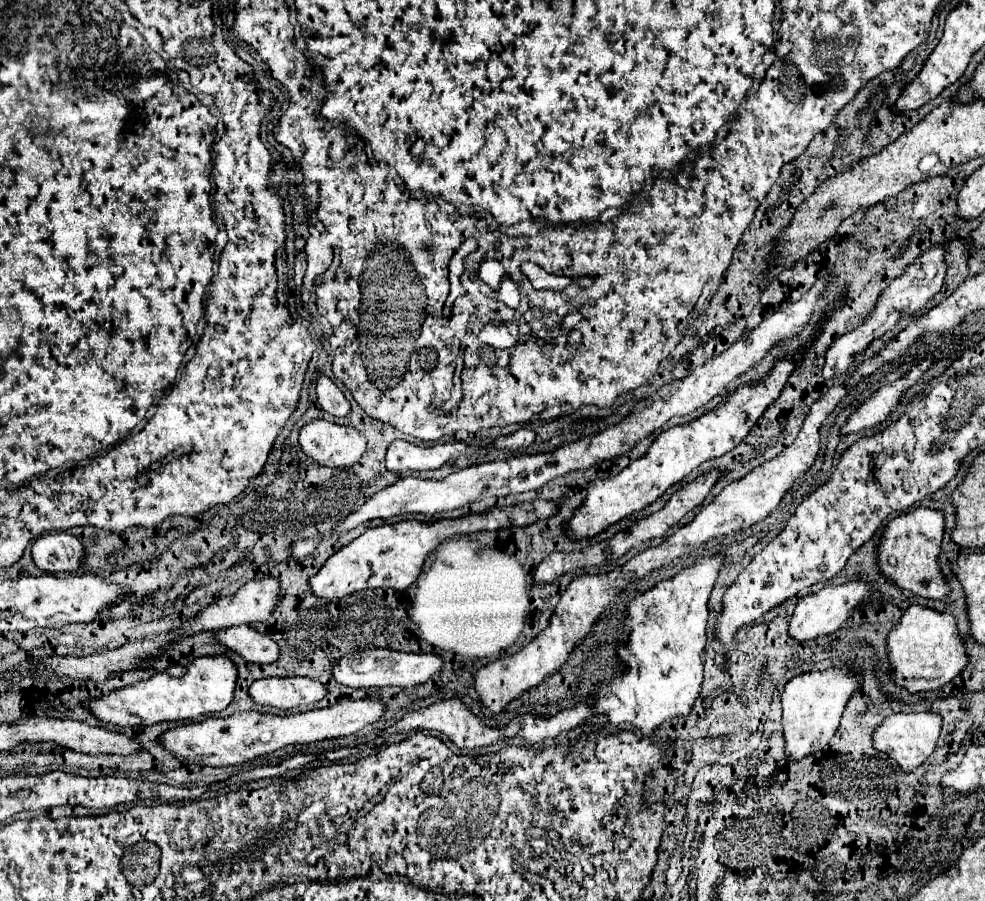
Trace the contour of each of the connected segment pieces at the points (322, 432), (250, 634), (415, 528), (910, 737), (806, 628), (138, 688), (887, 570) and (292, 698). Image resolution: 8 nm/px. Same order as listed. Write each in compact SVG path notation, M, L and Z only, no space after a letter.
M318 418L300 430L300 446L319 464L346 469L360 460L366 440L351 427Z
M250 626L226 628L226 630L220 630L220 632L214 632L214 636L218 638L220 644L238 652L246 662L272 664L280 658L278 644L270 636L260 634Z
M532 500L532 502L508 506L508 508L492 508L480 514L466 514L454 520L436 520L436 522L404 520L404 522L368 528L362 536L358 536L348 546L340 548L334 556L330 556L326 564L320 568L320 572L310 578L310 586L314 594L324 600L338 600L354 592L360 592L366 588L378 588L378 586L406 590L420 576L426 556L434 552L444 540L450 540L454 536L474 534L480 530L498 532L502 528L530 526L538 520L552 518L556 512L558 512L558 504L554 500Z
M920 712L920 714L892 714L888 716L880 726L876 726L872 734L872 744L878 752L888 754L902 772L912 772L918 768L934 750L938 734L940 734L942 718L932 712Z
M854 580L854 582L846 582L846 584L830 584L816 594L804 596L796 604L796 610L788 622L788 634L790 634L790 638L794 638L798 642L828 636L828 634L836 632L854 614L854 610L860 604L864 604L868 600L870 600L870 586L862 580Z
M212 654L192 660L188 666L172 666L154 674L150 680L110 692L100 700L88 700L88 708L104 722L132 728L174 720L194 720L198 716L212 716L222 712L234 698L236 680L236 664L226 654Z
M916 508L912 512L900 514L898 518L890 520L888 526L882 532L882 538L876 546L876 564L880 568L880 574L894 582L898 588L902 590L910 590L916 596L922 598L930 598L930 600L942 600L948 594L948 584L938 568L938 554L940 554L940 542L944 536L944 514L938 510L930 510L930 508Z
M264 678L250 686L256 704L272 708L296 708L320 702L328 688L310 678Z

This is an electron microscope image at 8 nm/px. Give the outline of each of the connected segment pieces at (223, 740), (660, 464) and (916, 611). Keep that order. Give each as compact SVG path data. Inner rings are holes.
M340 700L330 708L314 708L298 714L262 714L256 710L234 712L226 718L206 718L202 722L184 724L162 734L164 748L188 762L204 766L232 766L252 760L256 756L272 754L286 744L306 744L326 738L338 738L358 732L360 728L376 722L382 716L384 706L378 700Z
M798 354L778 360L768 378L736 388L734 392L728 394L728 398L722 404L718 404L714 410L710 410L708 414L702 414L700 418L696 418L688 424L672 426L672 428L664 430L652 442L648 452L642 458L630 462L630 466L626 466L618 476L608 478L608 480L594 480L588 486L584 504L576 510L574 518L566 526L568 536L574 540L582 540L582 538L594 536L598 532L604 532L608 526L616 524L624 516L630 516L630 514L642 510L644 506L652 504L672 484L676 484L678 480L688 476L702 462L730 452L736 444L740 444L740 440L744 440L744 436L750 432L750 428L756 424L756 420L764 414L764 410L780 396L788 376L798 366L798 362L800 362Z
M912 604L900 618L900 622L892 628L886 638L888 646L888 664L892 672L892 682L910 694L938 690L956 678L964 664L968 664L968 656L964 652L964 644L958 638L956 620L950 614L934 612L920 604Z

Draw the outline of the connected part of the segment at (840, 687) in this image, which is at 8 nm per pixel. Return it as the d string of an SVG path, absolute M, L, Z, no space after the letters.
M846 666L830 668L826 672L806 672L792 678L782 690L782 728L786 740L786 758L800 760L808 754L822 750L838 730L844 706L852 692L860 686L858 672L850 672Z

